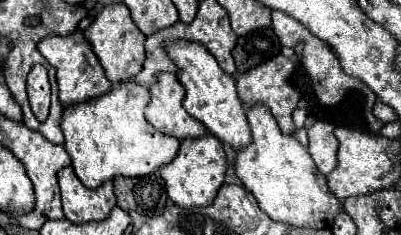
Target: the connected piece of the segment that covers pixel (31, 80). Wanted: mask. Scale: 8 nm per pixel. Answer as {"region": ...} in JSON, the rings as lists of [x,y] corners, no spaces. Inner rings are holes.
{"region":[[[35,64],[27,76],[27,94],[29,94],[29,104],[33,114],[37,116],[39,122],[45,122],[49,114],[49,80],[47,80],[47,70],[41,64]]]}

